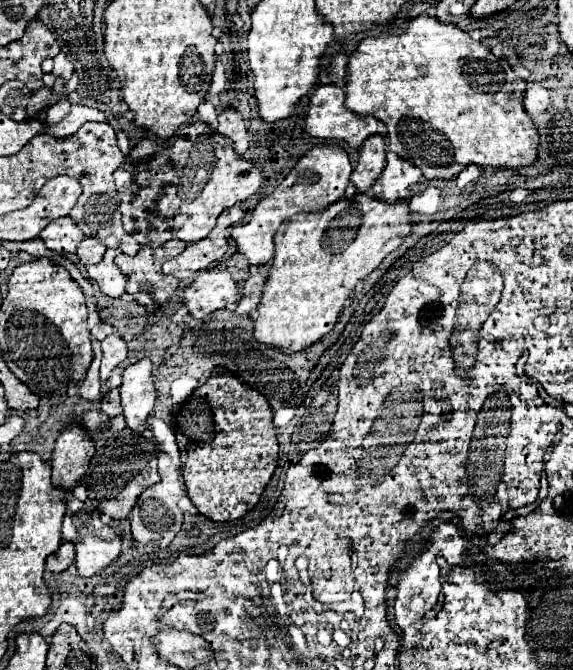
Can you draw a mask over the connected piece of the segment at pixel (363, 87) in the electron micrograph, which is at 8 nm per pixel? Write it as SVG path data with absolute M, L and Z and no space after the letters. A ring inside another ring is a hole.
M420 14L414 20L406 22L406 30L402 34L380 34L380 36L368 36L364 40L358 42L356 50L348 56L348 66L346 66L346 106L348 110L366 116L372 114L376 116L380 122L386 124L388 128L388 150L396 152L398 156L412 160L414 166L418 166L422 170L422 174L428 180L438 180L438 178L456 178L458 172L468 166L470 162L480 164L480 166L494 166L494 168L520 168L526 164L532 164L536 160L536 148L538 148L538 132L530 120L530 116L526 114L524 106L522 106L522 92L526 88L526 82L522 78L518 78L510 64L504 58L498 58L490 52L490 48L486 48L482 42L472 40L462 28L454 26L454 24L444 24L438 22L436 18L428 16L428 14Z

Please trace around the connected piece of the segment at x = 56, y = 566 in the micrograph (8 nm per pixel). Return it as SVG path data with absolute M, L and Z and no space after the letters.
M64 542L52 556L46 558L46 570L52 574L64 572L74 562L74 548L72 542Z

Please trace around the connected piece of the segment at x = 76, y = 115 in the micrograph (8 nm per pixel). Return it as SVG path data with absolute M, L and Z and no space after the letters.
M72 104L70 114L62 122L50 126L50 134L58 136L58 138L72 136L82 124L86 124L90 120L94 120L94 122L106 122L106 114L100 112L98 108L90 108L90 106L82 106L82 104Z

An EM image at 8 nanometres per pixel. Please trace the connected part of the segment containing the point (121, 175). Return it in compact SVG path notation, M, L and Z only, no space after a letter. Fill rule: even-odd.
M194 122L186 126L170 146L162 146L156 138L142 138L124 158L124 166L116 170L114 184L120 194L120 214L122 224L128 234L144 246L162 246L166 240L178 238L184 242L196 242L206 238L216 226L216 218L222 210L242 202L258 192L262 184L262 170L256 162L244 160L232 150L232 142L222 134L214 132L206 122Z

